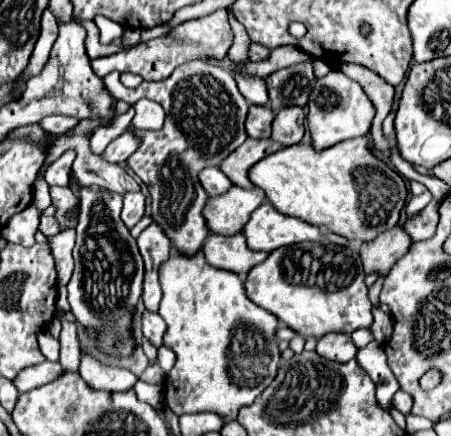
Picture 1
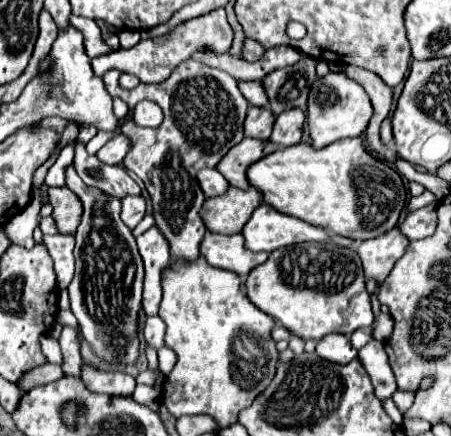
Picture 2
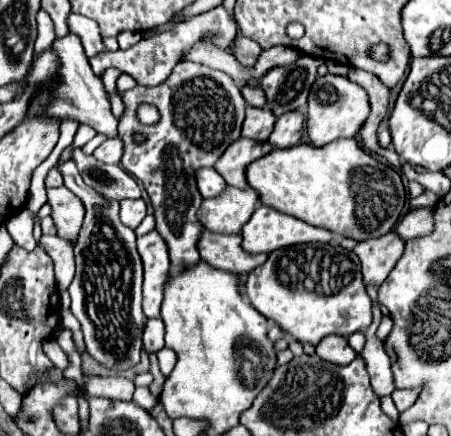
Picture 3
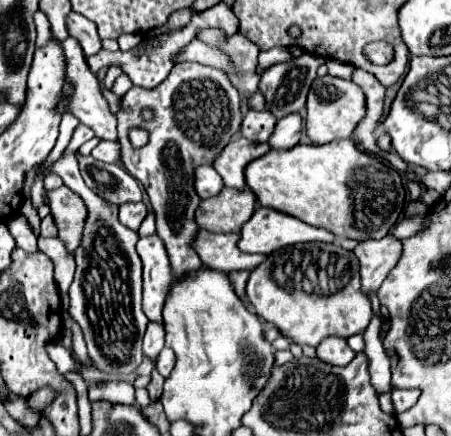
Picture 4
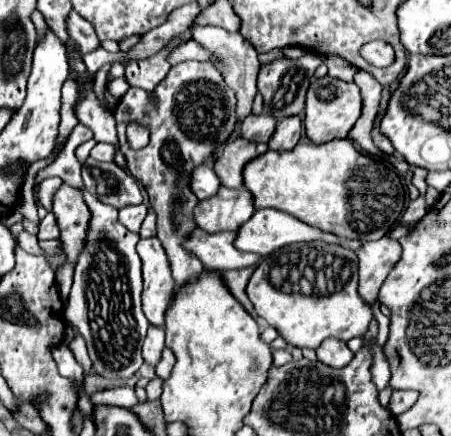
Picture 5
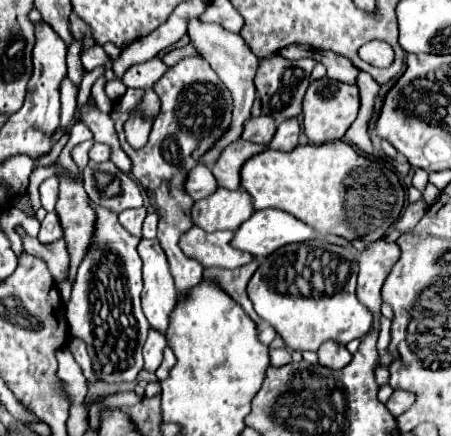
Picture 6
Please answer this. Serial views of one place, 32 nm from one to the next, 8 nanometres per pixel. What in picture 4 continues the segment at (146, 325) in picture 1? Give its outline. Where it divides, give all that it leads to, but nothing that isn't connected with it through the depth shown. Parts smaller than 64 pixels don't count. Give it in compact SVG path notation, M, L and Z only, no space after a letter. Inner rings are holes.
M150 322L144 336L144 356L150 362L156 362L156 356L160 354L162 348L164 348L164 326Z

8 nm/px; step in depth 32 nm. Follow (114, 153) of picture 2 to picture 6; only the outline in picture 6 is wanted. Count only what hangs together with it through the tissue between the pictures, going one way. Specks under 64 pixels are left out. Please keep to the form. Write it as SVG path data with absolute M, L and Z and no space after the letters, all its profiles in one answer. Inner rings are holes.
M94 144L88 152L90 160L96 160L96 162L106 162L110 158L110 148L106 144Z

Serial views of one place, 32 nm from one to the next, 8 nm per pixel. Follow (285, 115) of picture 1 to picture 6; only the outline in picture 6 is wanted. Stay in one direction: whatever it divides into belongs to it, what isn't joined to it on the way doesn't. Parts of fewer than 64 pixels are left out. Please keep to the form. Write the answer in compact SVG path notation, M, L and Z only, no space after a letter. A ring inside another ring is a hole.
M296 118L284 120L278 126L270 148L274 148L274 150L294 150L298 146L298 136L300 136L300 122Z

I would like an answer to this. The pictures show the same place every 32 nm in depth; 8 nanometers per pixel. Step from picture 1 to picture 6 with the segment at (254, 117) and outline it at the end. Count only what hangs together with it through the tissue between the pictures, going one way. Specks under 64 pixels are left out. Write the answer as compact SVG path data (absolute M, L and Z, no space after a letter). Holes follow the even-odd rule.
M258 116L258 118L250 118L244 124L244 132L242 132L242 140L248 142L256 142L256 144L264 144L268 146L272 136L276 132L276 124L270 116Z

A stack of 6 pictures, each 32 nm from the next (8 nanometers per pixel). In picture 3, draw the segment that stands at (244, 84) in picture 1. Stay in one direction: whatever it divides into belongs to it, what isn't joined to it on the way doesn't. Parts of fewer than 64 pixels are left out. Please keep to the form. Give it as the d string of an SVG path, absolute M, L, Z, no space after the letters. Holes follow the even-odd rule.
M242 88L242 96L244 96L244 100L246 100L248 106L264 108L264 104L266 104L264 92L260 88Z

